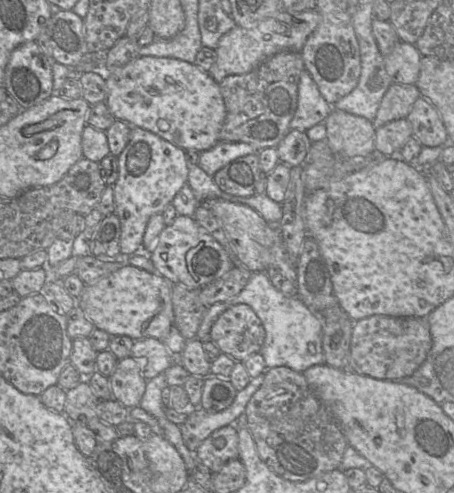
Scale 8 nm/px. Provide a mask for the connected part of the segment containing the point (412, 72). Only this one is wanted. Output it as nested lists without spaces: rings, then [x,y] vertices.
[[[399,41],[393,51],[384,56],[385,69],[394,84],[416,84],[422,55],[414,44]]]

